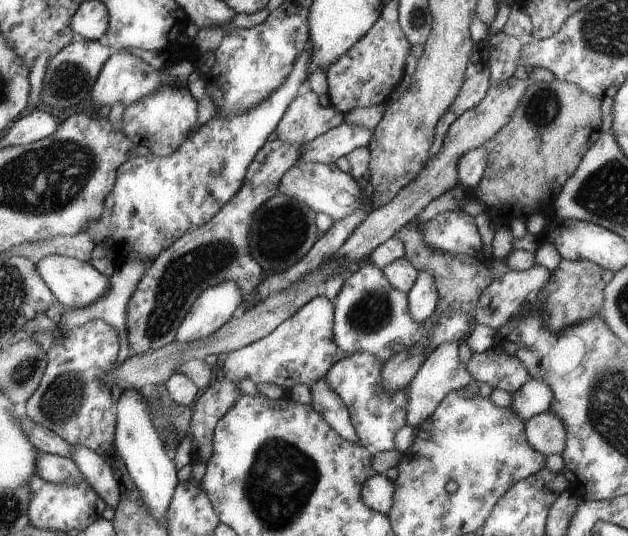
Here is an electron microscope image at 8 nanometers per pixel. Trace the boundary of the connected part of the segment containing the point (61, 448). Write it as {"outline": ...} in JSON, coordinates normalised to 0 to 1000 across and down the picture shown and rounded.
{"outline":[[[41,752],[25,754],[25,774],[32,789],[38,797],[38,804],[45,808],[45,815],[51,826],[68,840],[72,845],[81,845],[96,853],[115,854],[113,830],[104,819],[99,819],[84,804],[70,800],[61,791],[49,789],[41,771]]]}

